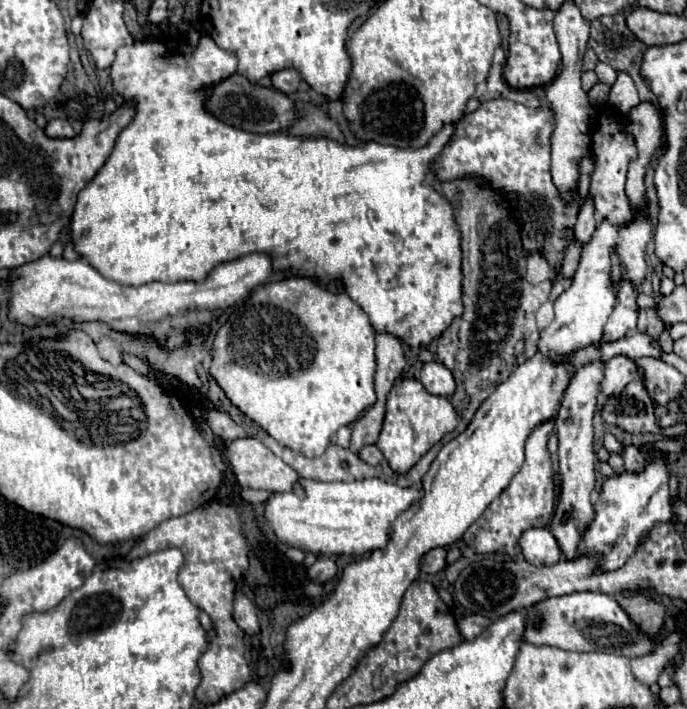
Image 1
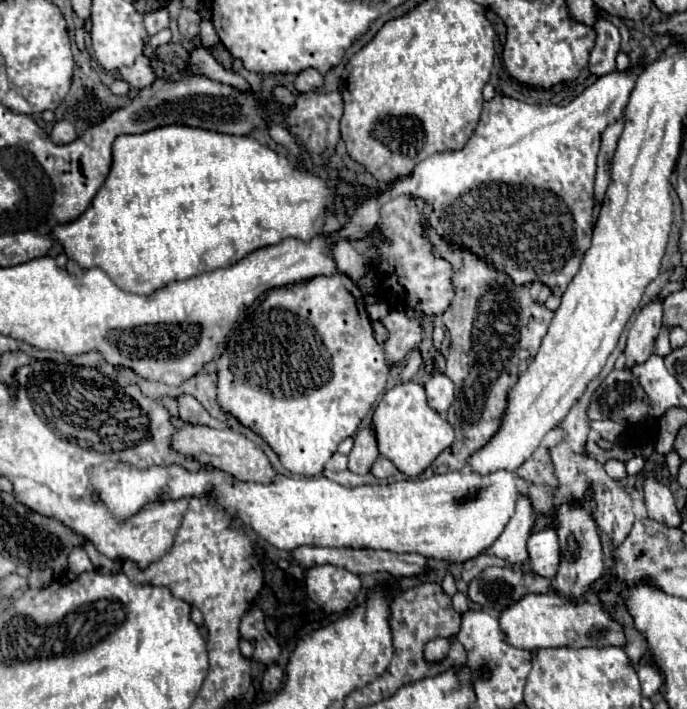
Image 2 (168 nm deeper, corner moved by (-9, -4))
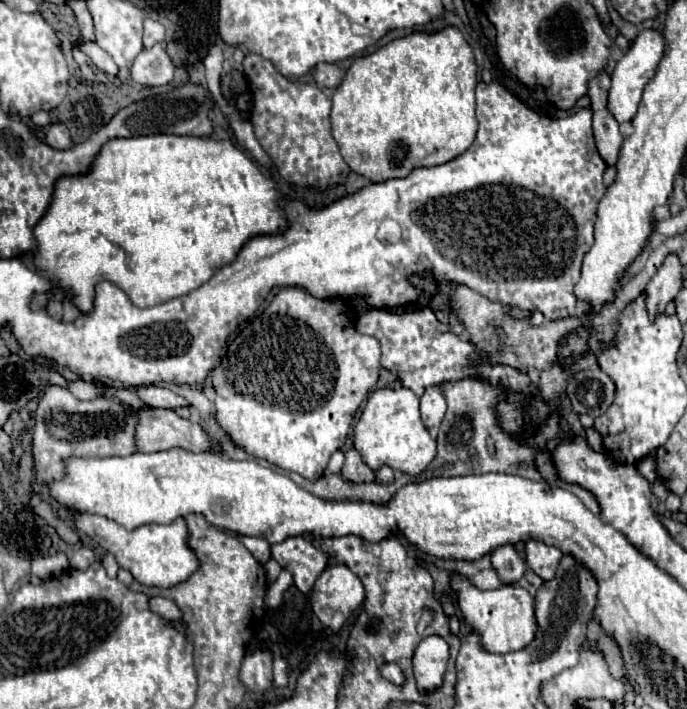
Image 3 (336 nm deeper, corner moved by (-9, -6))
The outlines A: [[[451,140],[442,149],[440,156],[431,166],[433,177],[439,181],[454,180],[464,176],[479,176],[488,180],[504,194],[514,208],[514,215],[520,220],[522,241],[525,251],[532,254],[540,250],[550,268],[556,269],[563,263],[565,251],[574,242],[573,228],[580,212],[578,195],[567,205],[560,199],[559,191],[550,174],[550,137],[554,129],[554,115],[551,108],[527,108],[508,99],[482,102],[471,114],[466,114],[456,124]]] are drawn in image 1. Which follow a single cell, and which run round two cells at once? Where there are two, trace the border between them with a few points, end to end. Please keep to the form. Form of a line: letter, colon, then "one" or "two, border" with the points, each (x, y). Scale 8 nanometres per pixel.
A: one

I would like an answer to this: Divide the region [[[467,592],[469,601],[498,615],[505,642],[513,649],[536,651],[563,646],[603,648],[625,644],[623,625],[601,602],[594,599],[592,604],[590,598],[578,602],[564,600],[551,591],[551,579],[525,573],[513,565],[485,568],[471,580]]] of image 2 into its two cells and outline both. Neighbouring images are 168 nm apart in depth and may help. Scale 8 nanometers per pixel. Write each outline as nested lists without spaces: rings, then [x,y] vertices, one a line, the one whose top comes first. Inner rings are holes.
[[[519,567],[485,568],[469,583],[469,601],[499,615],[503,608],[515,604],[524,594],[551,591],[551,579],[525,573]]]
[[[554,591],[524,594],[515,604],[503,608],[498,615],[500,629],[510,648],[521,650],[540,650],[544,648],[598,648],[623,647],[625,637],[623,625],[611,616],[601,602],[587,598],[584,601],[564,600]]]

